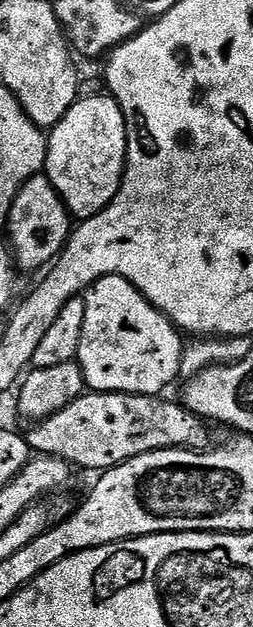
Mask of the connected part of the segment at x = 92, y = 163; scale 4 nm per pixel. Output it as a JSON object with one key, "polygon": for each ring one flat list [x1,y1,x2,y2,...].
{"polygon":[[110,95,103,97,80,96,78,101,65,111,55,128,50,130,47,139,47,164,45,175,53,183,57,195,65,203,68,213,79,221,88,221,97,215,117,195,123,183,123,169,127,166,127,124,121,107]]}

